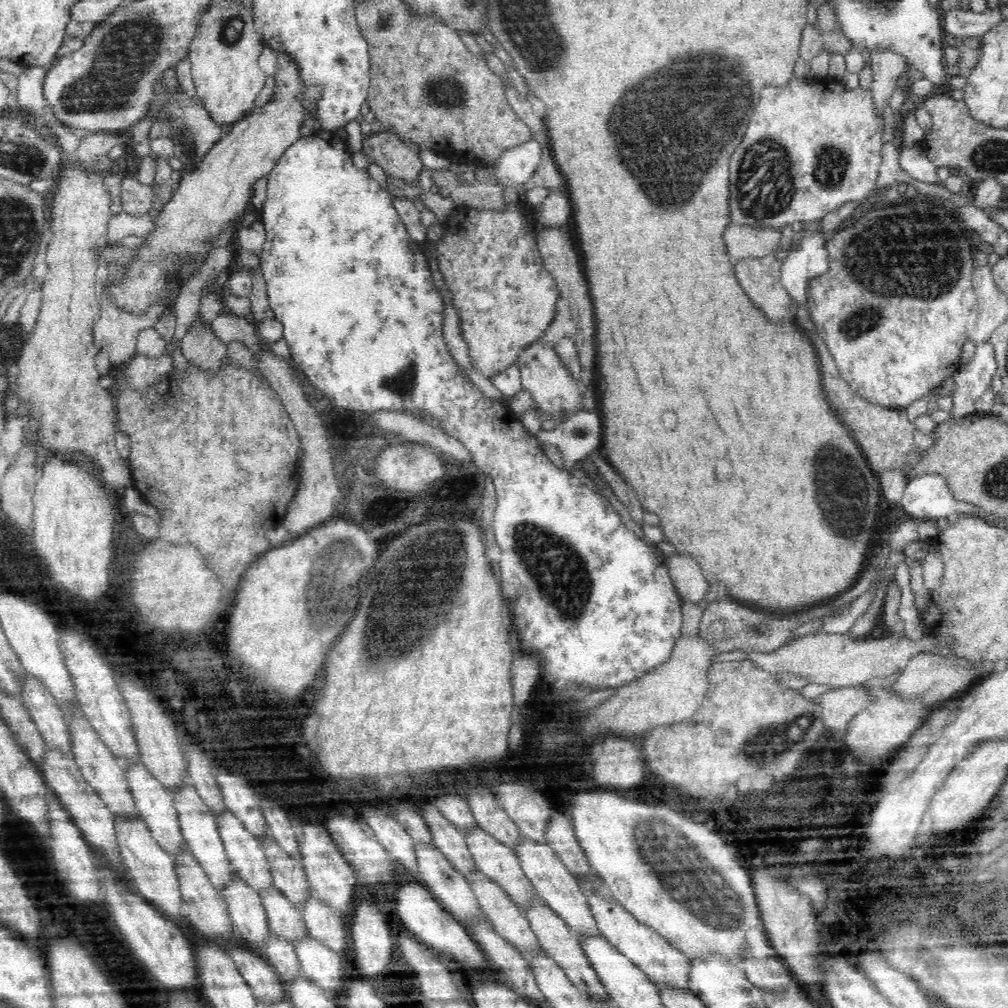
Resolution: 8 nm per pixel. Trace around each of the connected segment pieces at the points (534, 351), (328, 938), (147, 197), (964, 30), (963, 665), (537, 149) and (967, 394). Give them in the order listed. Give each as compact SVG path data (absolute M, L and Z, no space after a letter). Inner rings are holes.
M536 340L519 352L517 363L522 373L523 388L533 392L537 409L554 412L553 418L557 419L557 422L565 420L562 416L564 412L570 412L568 414L568 417L570 417L578 410L576 404L578 404L578 398L580 398L580 390L579 392L576 390L576 383L572 382L570 374L566 373L564 367L562 367L554 347L548 347L548 345Z
M315 897L310 899L307 906L302 916L313 940L322 944L328 952L336 954L342 964L345 964L346 952L348 952L348 930L344 922L329 906Z
M132 172L121 180L120 200L124 211L138 216L146 215L154 198L152 185L140 182Z
M999 7L987 10L982 14L962 10L948 10L940 12L941 28L944 33L954 36L985 35L988 30L995 28L1002 22Z
M922 650L908 660L902 668L901 675L895 684L896 690L901 690L906 696L912 694L925 694L925 701L930 709L936 709L944 703L952 700L956 694L968 694L974 686L977 686L989 673L976 668L976 661L962 658L954 654L944 656L940 652Z
M532 139L520 146L504 152L500 160L492 168L505 186L520 186L534 172L538 164L542 164L544 147Z
M988 342L977 346L968 364L960 367L953 375L956 387L953 395L953 415L950 419L962 418L976 412L976 401L984 392L990 390L996 374L997 366L992 345Z

